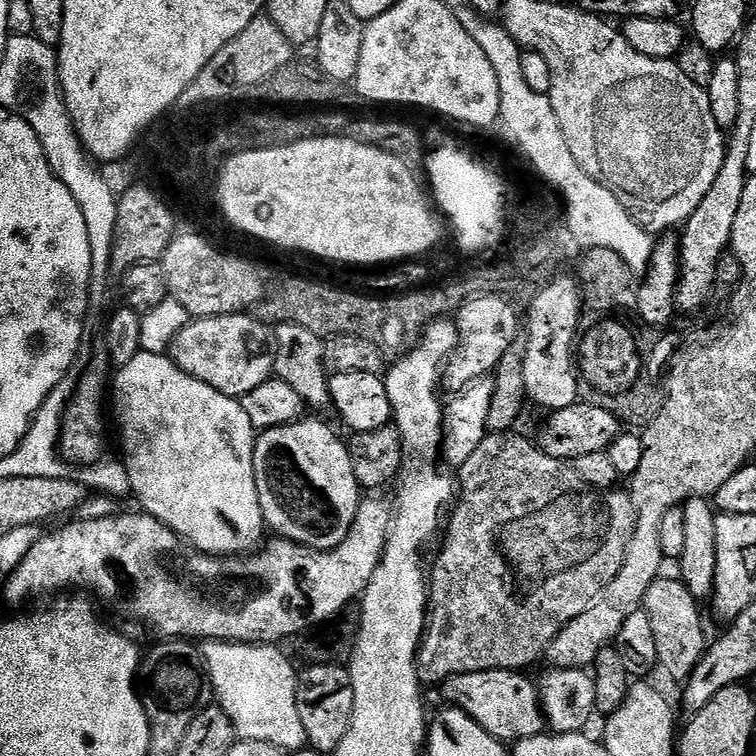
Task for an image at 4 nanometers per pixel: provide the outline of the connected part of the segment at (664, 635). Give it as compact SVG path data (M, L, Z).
M657 578L650 590L646 590L646 598L642 610L650 618L654 630L654 642L658 649L658 665L672 680L688 681L691 672L698 666L706 651L704 642L704 620L700 617L701 603L697 601L683 580L673 578L664 580Z

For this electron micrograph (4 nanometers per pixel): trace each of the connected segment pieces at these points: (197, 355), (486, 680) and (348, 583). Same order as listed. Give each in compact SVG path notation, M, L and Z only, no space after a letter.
M252 314L193 319L172 339L170 355L183 372L198 378L198 382L237 398L273 379L276 366L273 329Z
M506 668L458 674L445 680L439 692L445 705L474 718L474 722L478 722L478 726L482 726L482 730L486 730L496 740L515 742L541 735L546 728L537 685L531 684L524 676L527 675L523 671Z
M364 498L350 526L350 534L346 534L344 541L329 552L316 552L289 540L272 538L255 554L242 556L208 556L152 516L139 515L113 514L100 520L82 518L78 524L70 524L50 536L43 535L7 577L5 598L12 604L24 604L35 596L51 597L67 593L64 592L67 588L85 588L93 592L88 594L101 605L110 604L122 615L157 632L160 638L179 638L189 642L230 640L234 644L276 646L281 643L279 640L291 641L327 625L363 597L384 556L394 512L389 501L387 504L384 500Z

